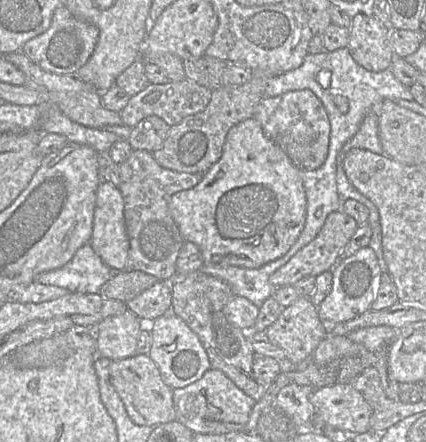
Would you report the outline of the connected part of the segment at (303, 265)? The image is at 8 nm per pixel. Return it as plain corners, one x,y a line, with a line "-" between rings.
341,209
330,213
316,237
270,276
270,284
273,287
293,286
304,277
317,277
325,271
331,271
337,264
339,254
358,227
355,219

